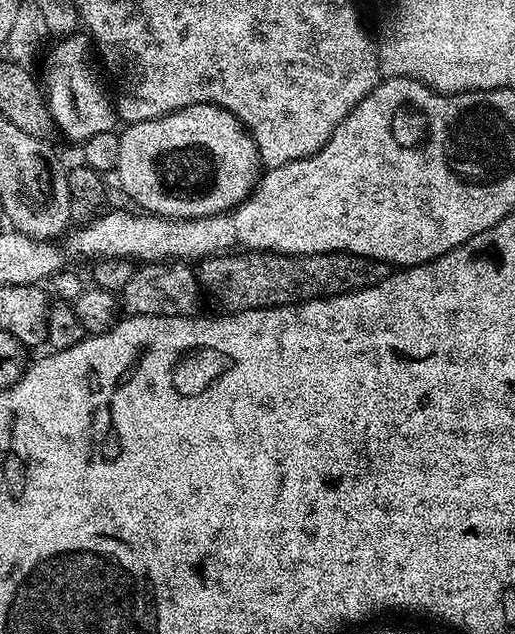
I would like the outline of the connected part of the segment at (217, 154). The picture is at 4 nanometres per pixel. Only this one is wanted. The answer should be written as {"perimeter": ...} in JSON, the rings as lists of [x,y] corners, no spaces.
{"perimeter":[[[197,103],[152,121],[129,124],[118,136],[120,161],[116,178],[122,191],[143,212],[172,219],[223,215],[249,197],[260,178],[258,150],[239,119],[215,103]]]}

